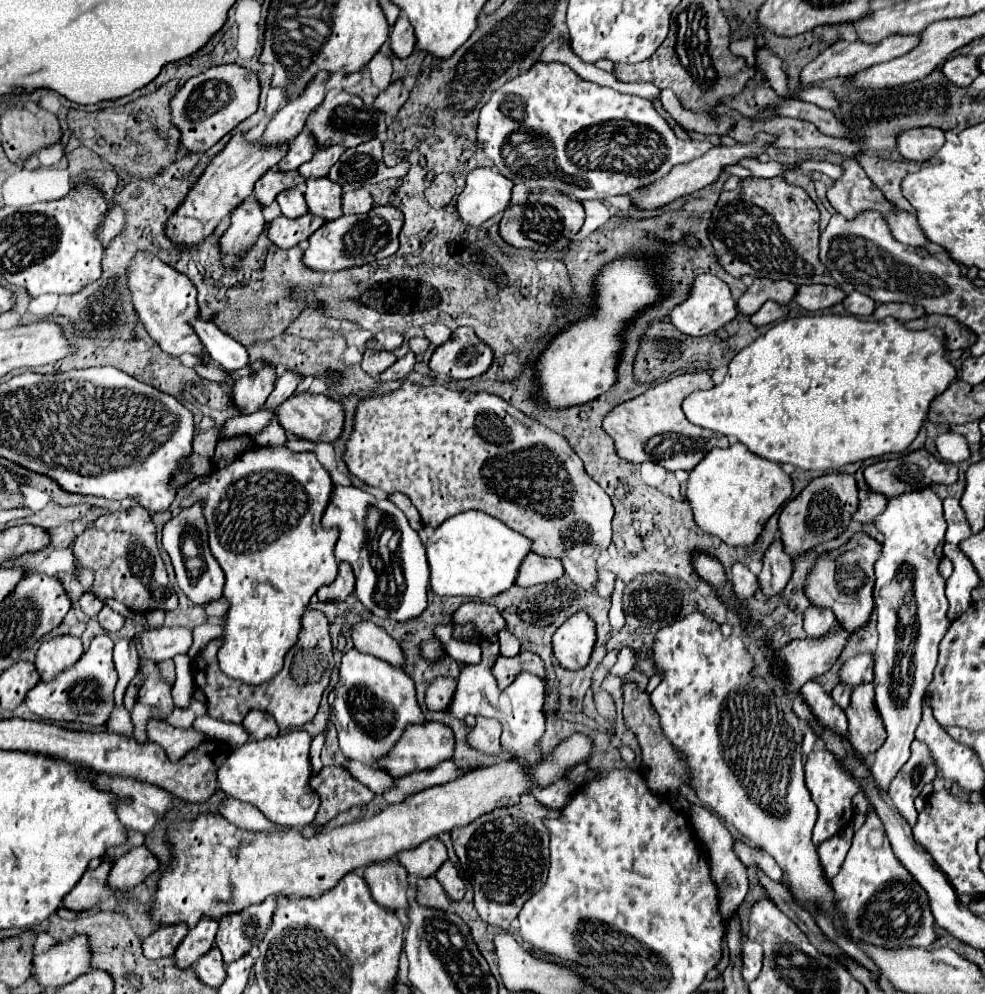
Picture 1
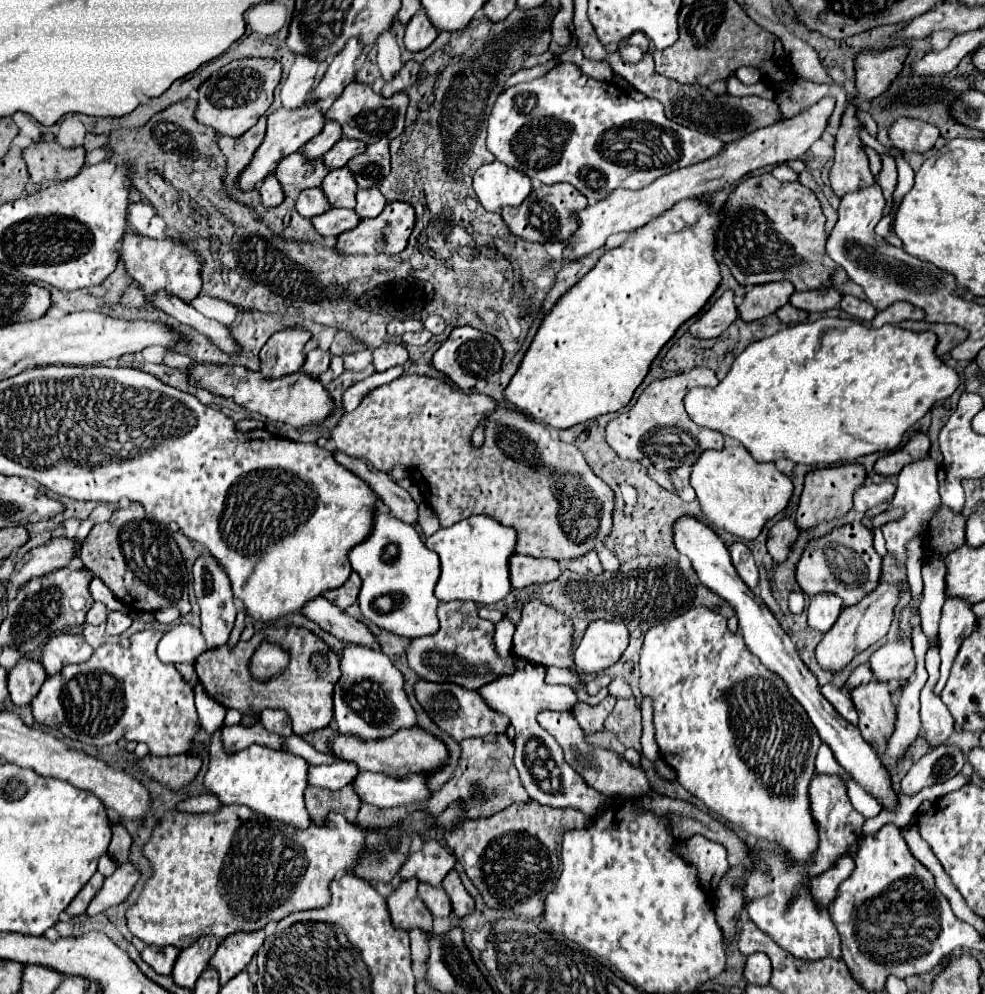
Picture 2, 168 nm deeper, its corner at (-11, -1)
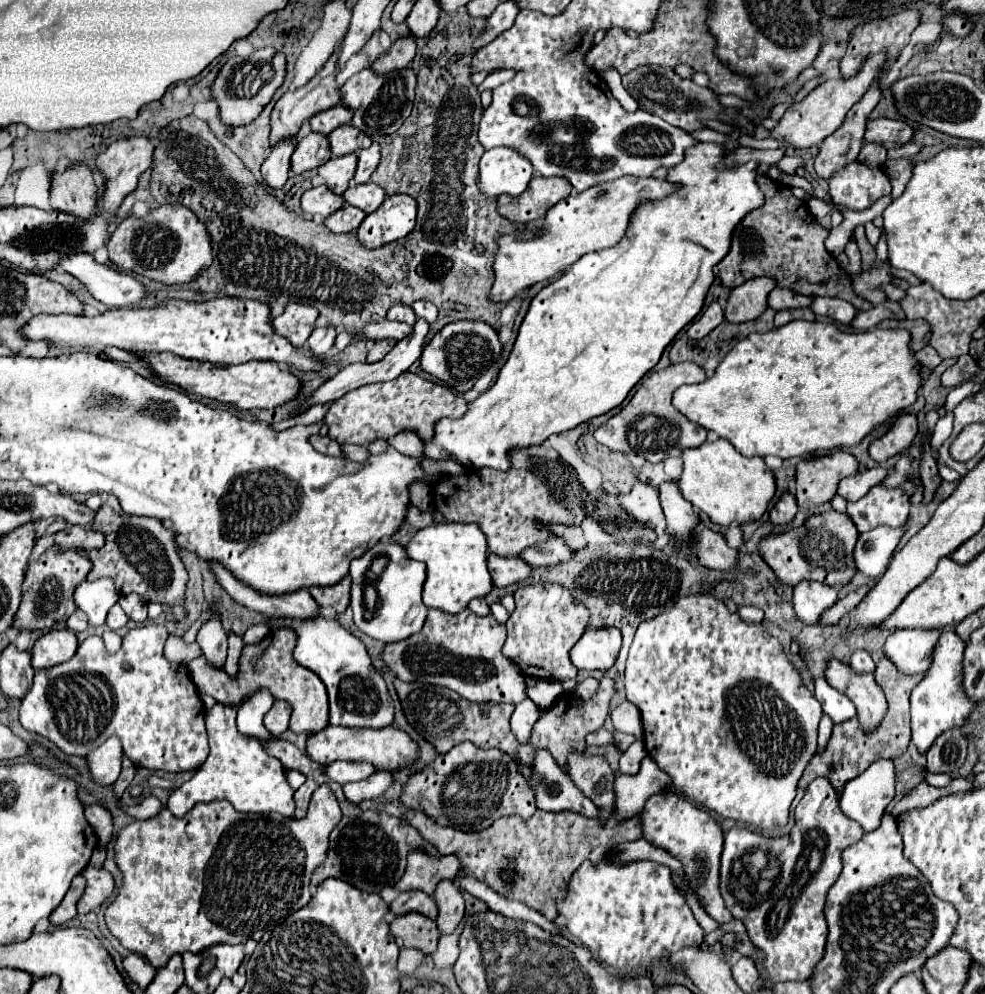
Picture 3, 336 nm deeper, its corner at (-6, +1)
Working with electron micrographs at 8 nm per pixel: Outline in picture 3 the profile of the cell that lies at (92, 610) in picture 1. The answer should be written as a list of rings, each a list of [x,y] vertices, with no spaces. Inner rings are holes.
[[[75,611],[73,615],[69,615],[67,619],[67,627],[75,633],[79,631],[85,631],[87,629],[87,615],[83,615],[83,611]]]

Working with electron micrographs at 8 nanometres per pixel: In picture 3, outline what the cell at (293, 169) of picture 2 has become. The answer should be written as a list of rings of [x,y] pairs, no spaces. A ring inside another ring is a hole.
[[[307,135],[297,143],[293,153],[293,171],[305,171],[321,167],[331,159],[331,145],[325,135]]]

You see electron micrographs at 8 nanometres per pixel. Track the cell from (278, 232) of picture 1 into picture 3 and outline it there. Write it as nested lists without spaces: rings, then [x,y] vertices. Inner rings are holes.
[[[345,203],[339,211],[335,211],[333,215],[329,215],[325,219],[325,225],[329,227],[329,231],[335,233],[351,233],[359,227],[359,223],[365,219],[365,213],[359,211],[357,207]]]

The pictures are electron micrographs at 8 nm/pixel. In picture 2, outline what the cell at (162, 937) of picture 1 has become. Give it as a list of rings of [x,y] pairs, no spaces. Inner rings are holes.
[[[148,945],[144,951],[142,951],[142,959],[152,965],[154,971],[162,973],[162,975],[170,975],[172,973],[172,965],[178,957],[178,949],[174,947],[168,947],[168,949],[156,949],[156,945]]]

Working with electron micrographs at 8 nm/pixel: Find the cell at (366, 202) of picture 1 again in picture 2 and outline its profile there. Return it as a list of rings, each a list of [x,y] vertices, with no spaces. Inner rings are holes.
[[[372,187],[372,189],[360,189],[356,193],[356,213],[358,217],[376,217],[382,213],[382,209],[386,207],[386,199],[384,195]]]

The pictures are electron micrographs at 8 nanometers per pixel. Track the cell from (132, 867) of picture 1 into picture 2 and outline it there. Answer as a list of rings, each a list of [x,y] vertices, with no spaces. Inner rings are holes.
[[[134,863],[118,865],[118,869],[110,877],[106,877],[104,887],[92,899],[86,915],[90,915],[90,917],[98,915],[98,913],[106,911],[108,907],[114,907],[114,905],[122,903],[130,895],[132,887],[136,885],[138,879],[140,879],[140,871],[138,871],[138,867]]]

